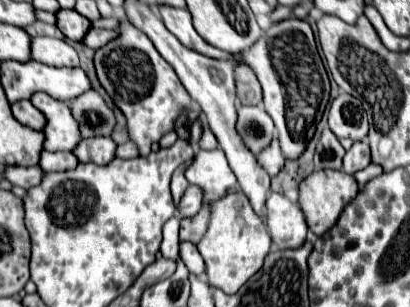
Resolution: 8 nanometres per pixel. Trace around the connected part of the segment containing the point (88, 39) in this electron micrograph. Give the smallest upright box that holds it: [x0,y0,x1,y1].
[83,29,117,49]

